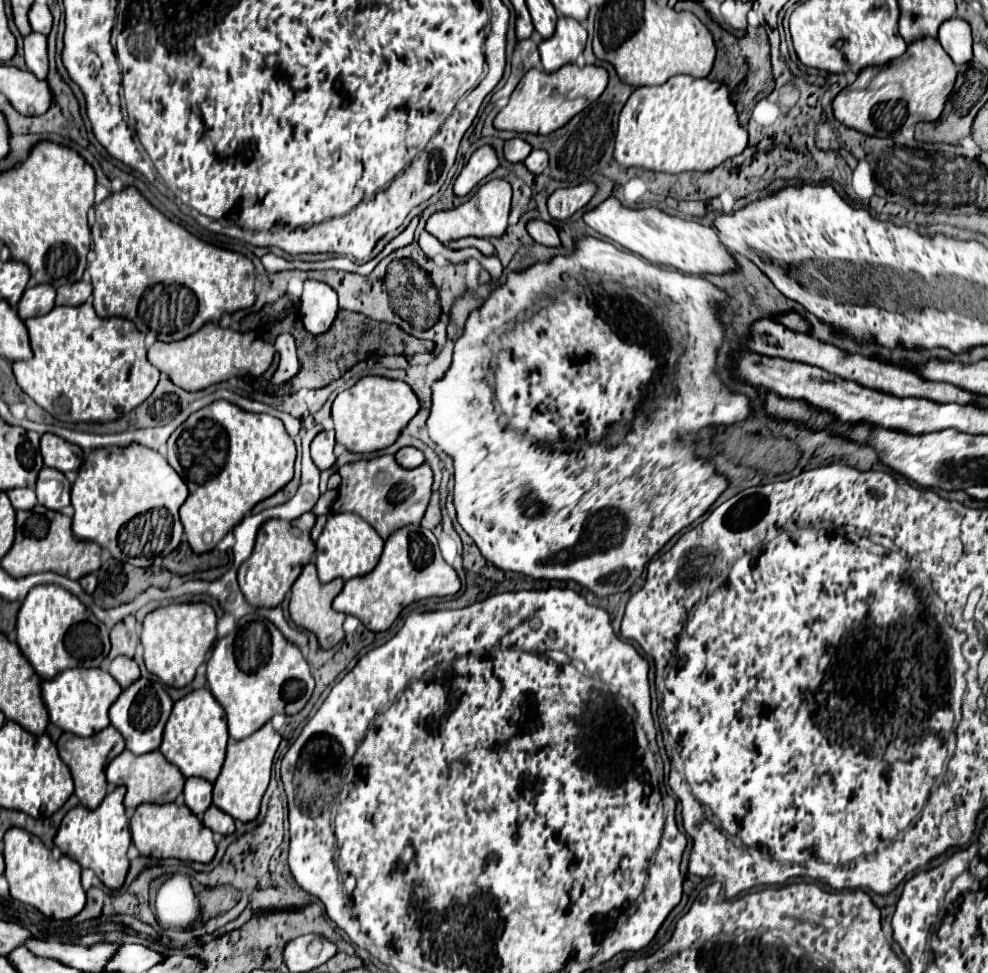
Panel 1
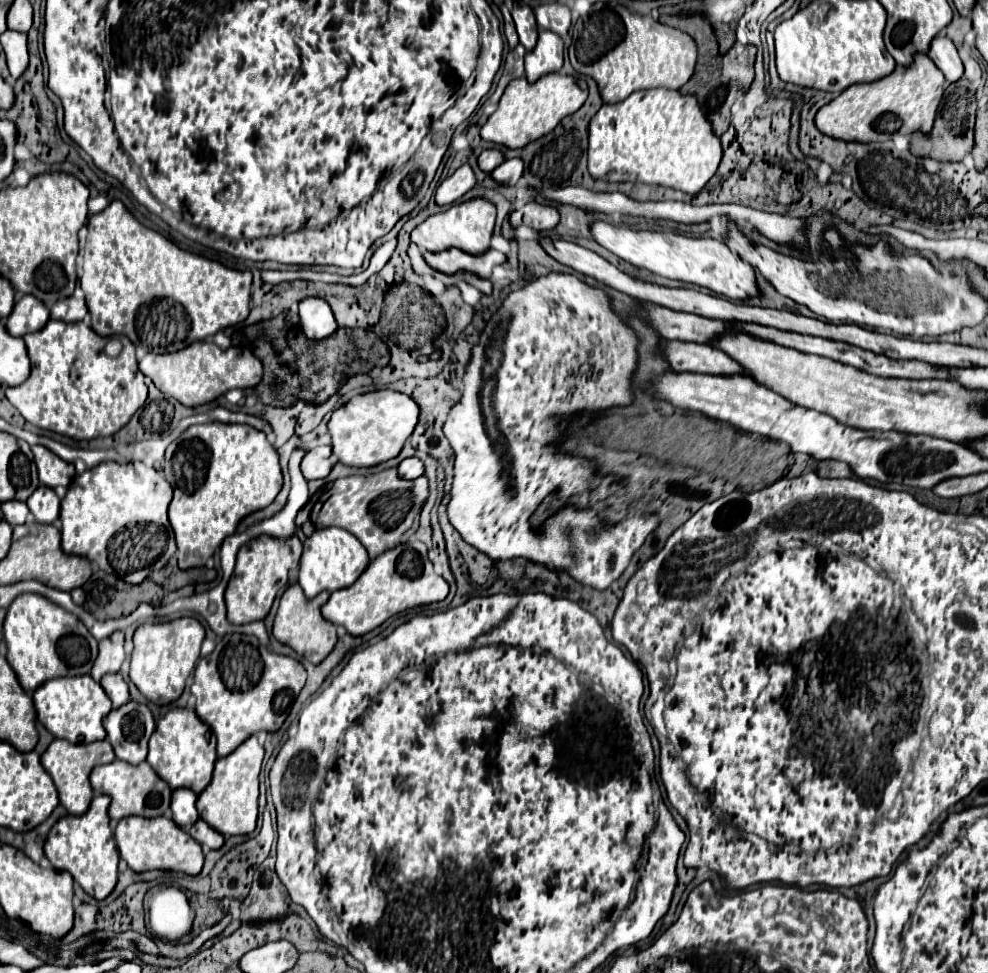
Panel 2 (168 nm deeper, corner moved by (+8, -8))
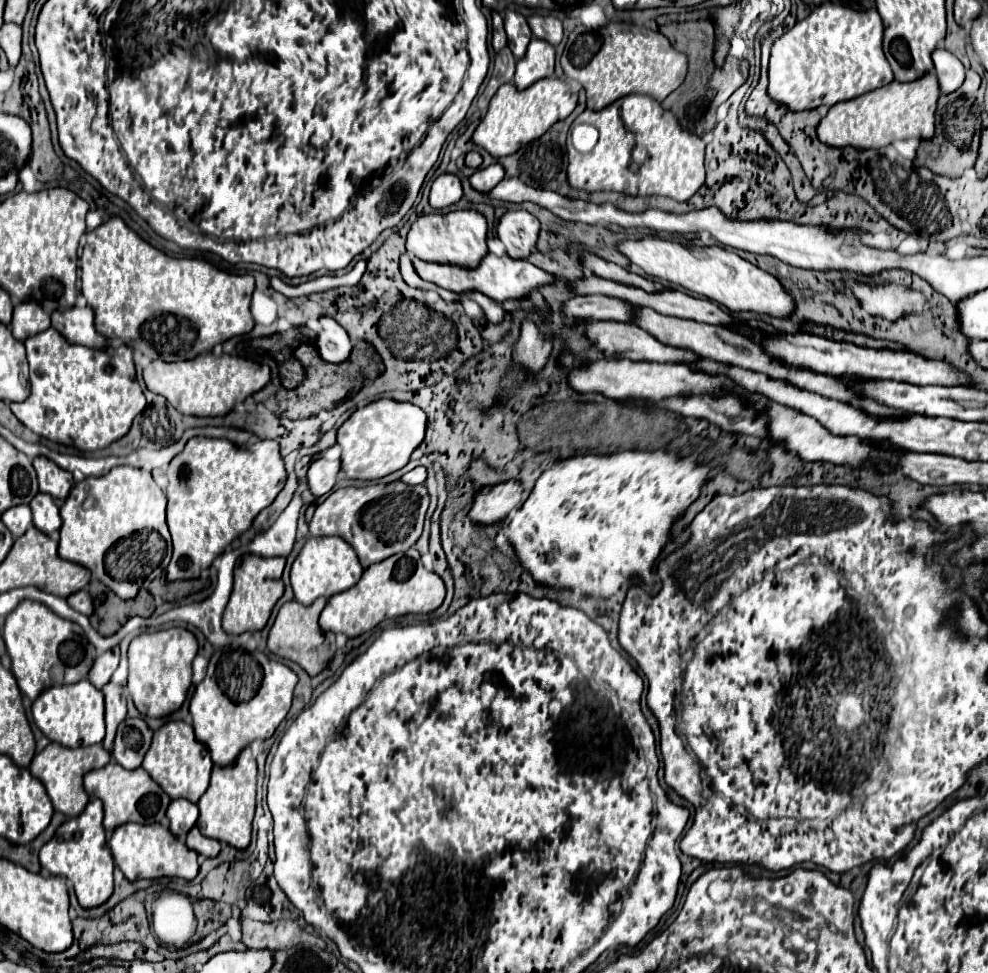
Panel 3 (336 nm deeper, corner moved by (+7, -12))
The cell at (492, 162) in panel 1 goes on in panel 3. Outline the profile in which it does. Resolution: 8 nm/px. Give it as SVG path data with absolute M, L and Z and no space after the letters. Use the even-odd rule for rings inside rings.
M446 173L446 175L440 175L432 183L432 189L430 189L430 205L434 209L444 209L448 205L454 205L462 197L464 197L464 189L462 189L462 183L460 183L458 175Z

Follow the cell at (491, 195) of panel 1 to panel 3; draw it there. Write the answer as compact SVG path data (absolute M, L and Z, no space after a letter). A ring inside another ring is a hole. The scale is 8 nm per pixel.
M474 209L422 215L412 223L412 229L406 237L406 249L422 261L476 267L482 261L482 257L488 253L486 233L488 233L486 217Z

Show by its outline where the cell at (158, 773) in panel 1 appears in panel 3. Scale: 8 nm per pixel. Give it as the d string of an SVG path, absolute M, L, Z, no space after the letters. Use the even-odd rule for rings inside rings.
M108 763L102 769L94 769L86 773L84 777L84 789L88 791L90 797L102 799L104 803L104 827L106 833L110 835L118 825L124 823L160 823L166 815L166 809L170 805L170 797L162 791L162 787L146 773L146 769L138 767L134 771L122 769L118 763Z

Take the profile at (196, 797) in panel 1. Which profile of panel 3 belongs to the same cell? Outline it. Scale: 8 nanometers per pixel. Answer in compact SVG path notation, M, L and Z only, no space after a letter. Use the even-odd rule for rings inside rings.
M176 799L170 803L166 817L170 819L170 831L176 837L186 835L198 821L198 805L186 799Z

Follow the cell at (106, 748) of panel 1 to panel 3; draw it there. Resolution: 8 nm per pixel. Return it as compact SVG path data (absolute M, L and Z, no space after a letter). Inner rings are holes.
M50 743L42 753L38 753L32 759L30 771L46 787L56 811L60 811L60 813L64 813L68 817L78 817L84 811L84 807L88 805L88 801L90 801L90 797L88 797L88 793L86 793L86 789L82 785L84 775L88 771L92 771L92 769L108 765L110 759L112 759L112 755L104 749L104 745L90 745L90 747L70 749L70 747L64 747L60 743Z

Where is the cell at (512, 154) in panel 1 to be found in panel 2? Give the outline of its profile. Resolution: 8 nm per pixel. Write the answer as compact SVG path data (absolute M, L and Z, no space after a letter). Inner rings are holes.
M491 149L491 151L481 151L479 157L477 157L477 165L481 171L485 173L491 173L499 163L503 161L503 153L497 151L497 149Z

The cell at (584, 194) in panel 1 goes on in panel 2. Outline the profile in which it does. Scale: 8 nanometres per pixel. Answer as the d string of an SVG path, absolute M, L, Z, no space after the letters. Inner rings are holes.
M535 201L511 211L509 215L509 223L513 229L521 227L521 225L529 225L531 229L535 229L537 233L553 229L559 223L559 213L553 207L547 205L539 205Z

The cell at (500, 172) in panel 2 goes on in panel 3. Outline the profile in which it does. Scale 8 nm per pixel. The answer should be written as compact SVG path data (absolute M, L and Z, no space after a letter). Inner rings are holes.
M490 165L490 167L484 167L484 169L478 169L472 177L470 177L470 183L476 191L482 191L482 193L488 193L490 189L494 189L502 179L506 177L506 169L502 165Z

